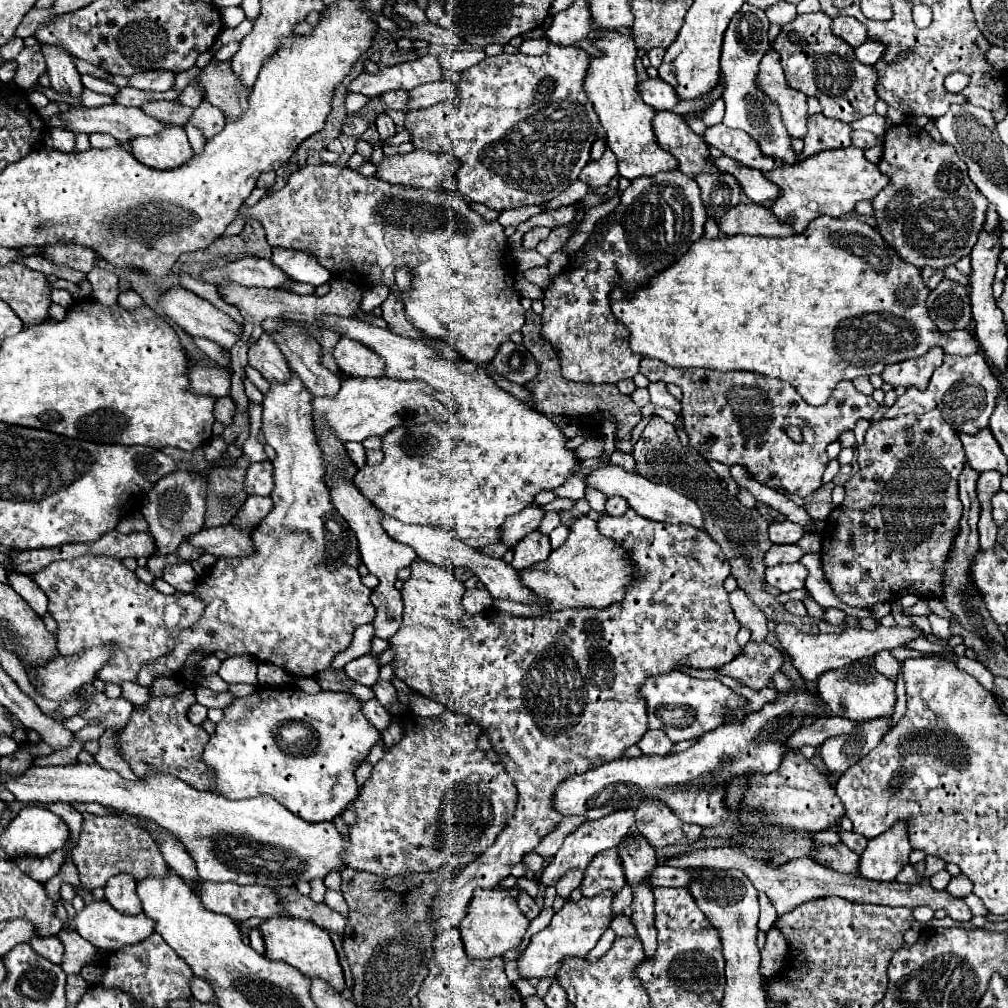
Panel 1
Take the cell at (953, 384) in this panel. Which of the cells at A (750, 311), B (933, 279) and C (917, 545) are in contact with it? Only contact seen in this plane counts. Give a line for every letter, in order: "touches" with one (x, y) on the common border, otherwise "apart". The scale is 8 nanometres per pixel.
A: touches (960, 355)
B: apart
C: touches (927, 412)

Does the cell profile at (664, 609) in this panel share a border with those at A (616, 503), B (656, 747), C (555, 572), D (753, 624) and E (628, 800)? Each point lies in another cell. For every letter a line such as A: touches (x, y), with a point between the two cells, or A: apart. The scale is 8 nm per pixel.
A: touches (616, 515)
B: touches (642, 736)
C: touches (585, 607)
D: touches (732, 611)
E: touches (575, 774)

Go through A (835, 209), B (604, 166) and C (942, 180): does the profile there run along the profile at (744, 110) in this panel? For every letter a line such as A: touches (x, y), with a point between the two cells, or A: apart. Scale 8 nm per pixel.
A: touches (791, 165)
B: apart
C: apart

